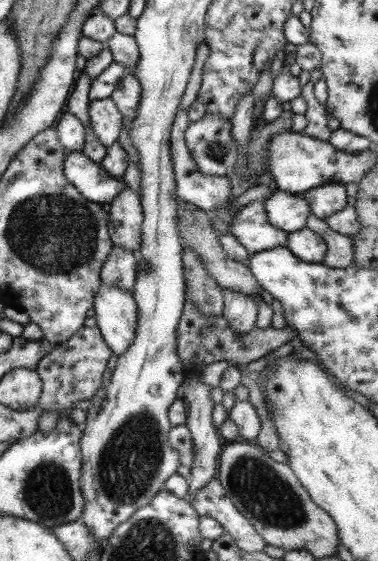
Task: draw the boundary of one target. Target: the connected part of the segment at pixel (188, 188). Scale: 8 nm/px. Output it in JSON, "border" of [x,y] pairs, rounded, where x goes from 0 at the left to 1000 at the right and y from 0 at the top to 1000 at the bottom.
{"border":[[[471,193],[471,200],[452,223],[452,232],[447,234],[447,271],[458,301],[460,335],[466,335],[466,351],[495,364],[508,364],[529,376],[548,378],[553,383],[566,380],[582,364],[601,360],[608,349],[608,328],[603,328],[595,316],[550,316],[521,303],[484,246],[487,232],[497,226],[500,219],[503,216],[492,210],[492,198]]]}

